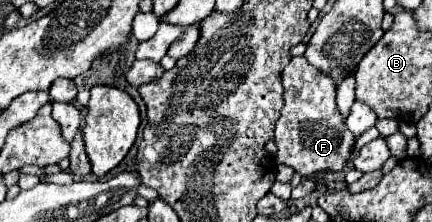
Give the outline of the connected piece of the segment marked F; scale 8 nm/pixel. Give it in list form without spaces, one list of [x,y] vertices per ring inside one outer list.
[[[303,56],[291,58],[281,74],[281,80],[285,88],[285,106],[281,110],[281,118],[275,124],[275,164],[291,166],[299,174],[341,170],[351,156],[355,138],[337,112],[333,80],[307,64]]]

